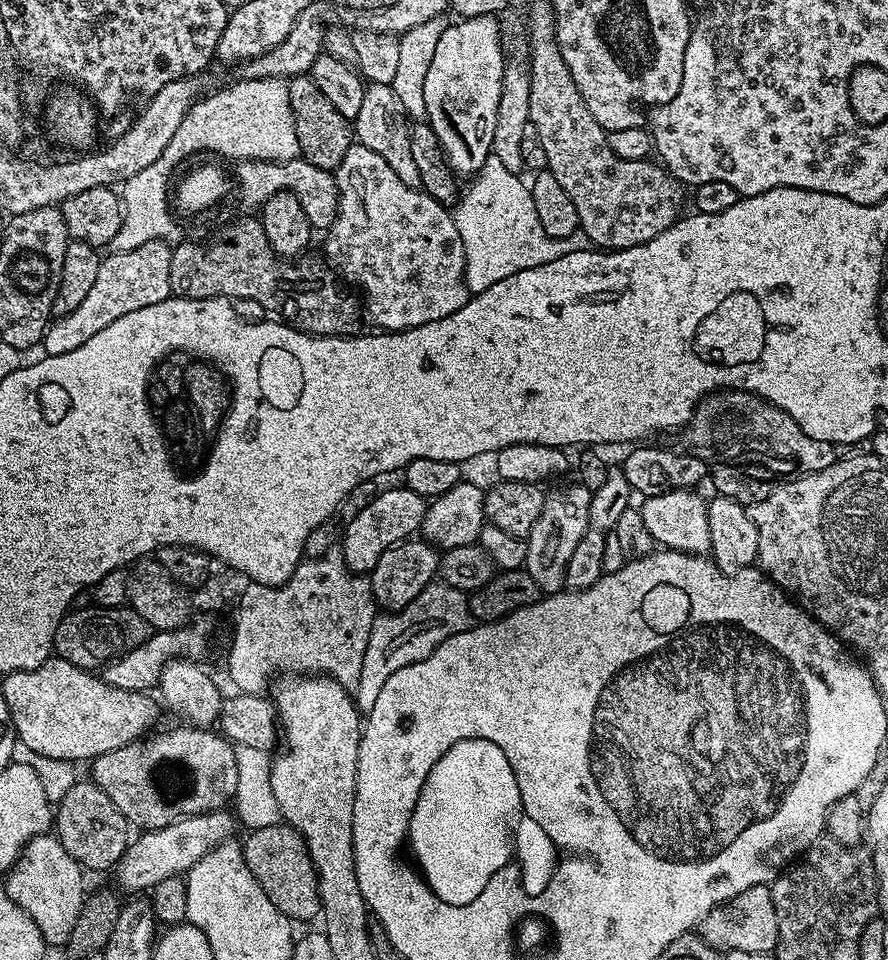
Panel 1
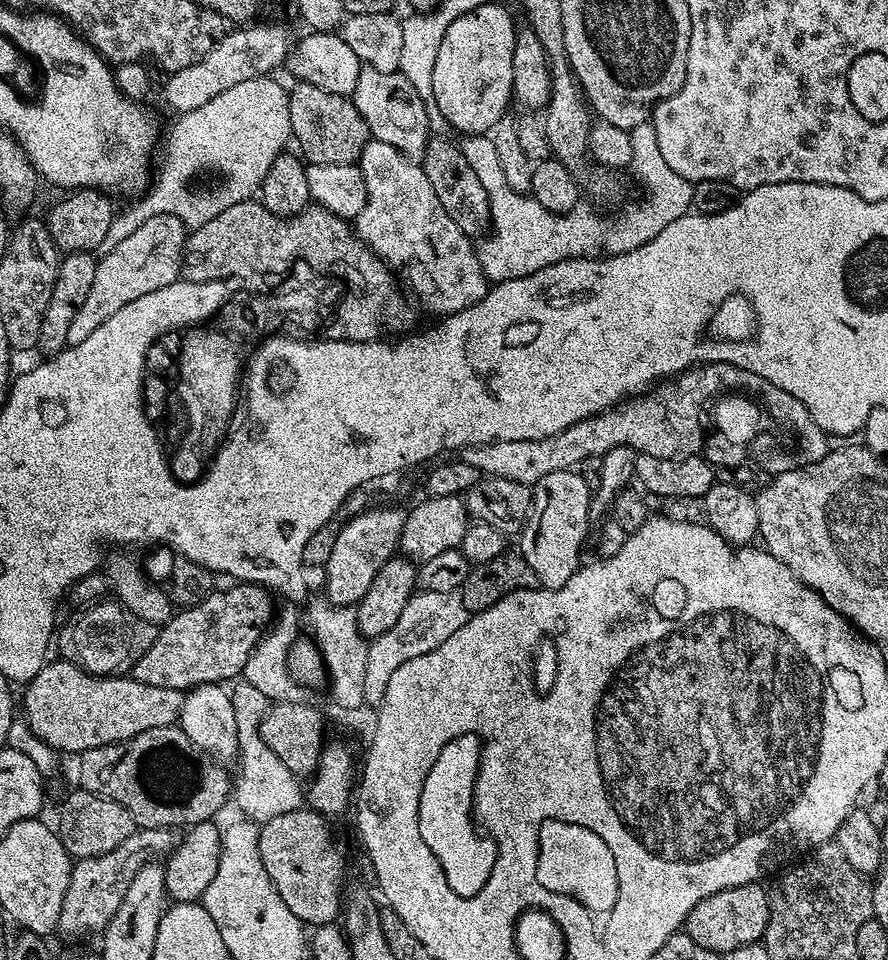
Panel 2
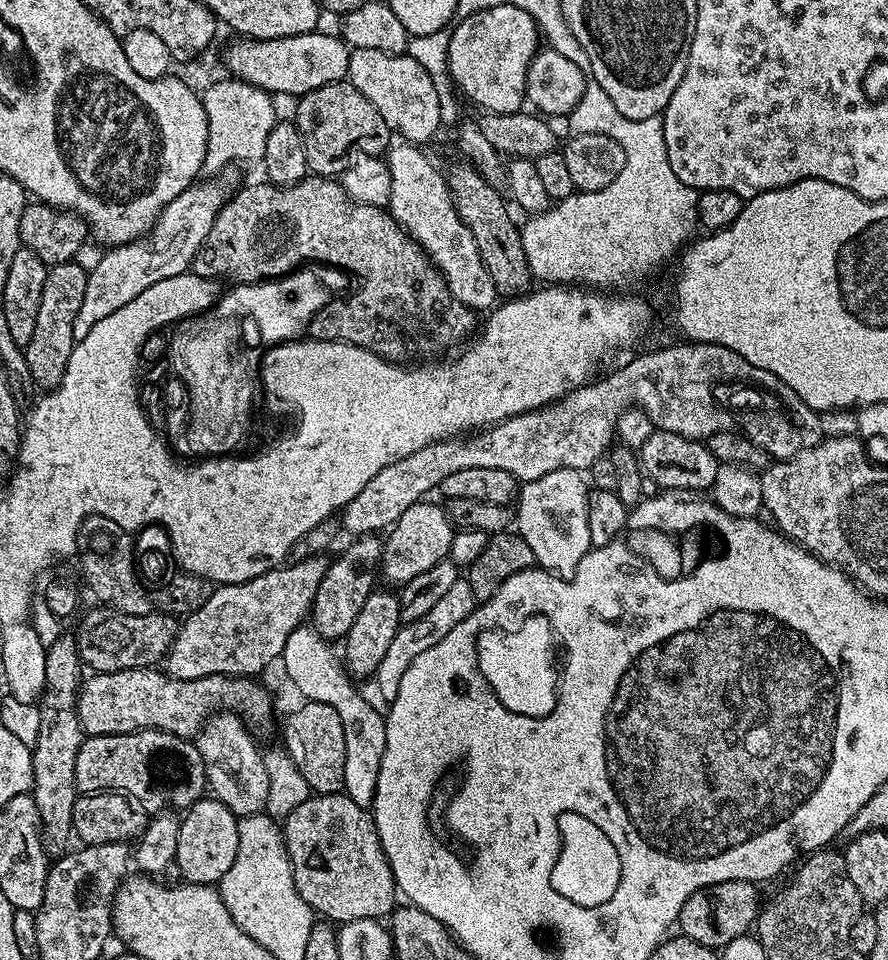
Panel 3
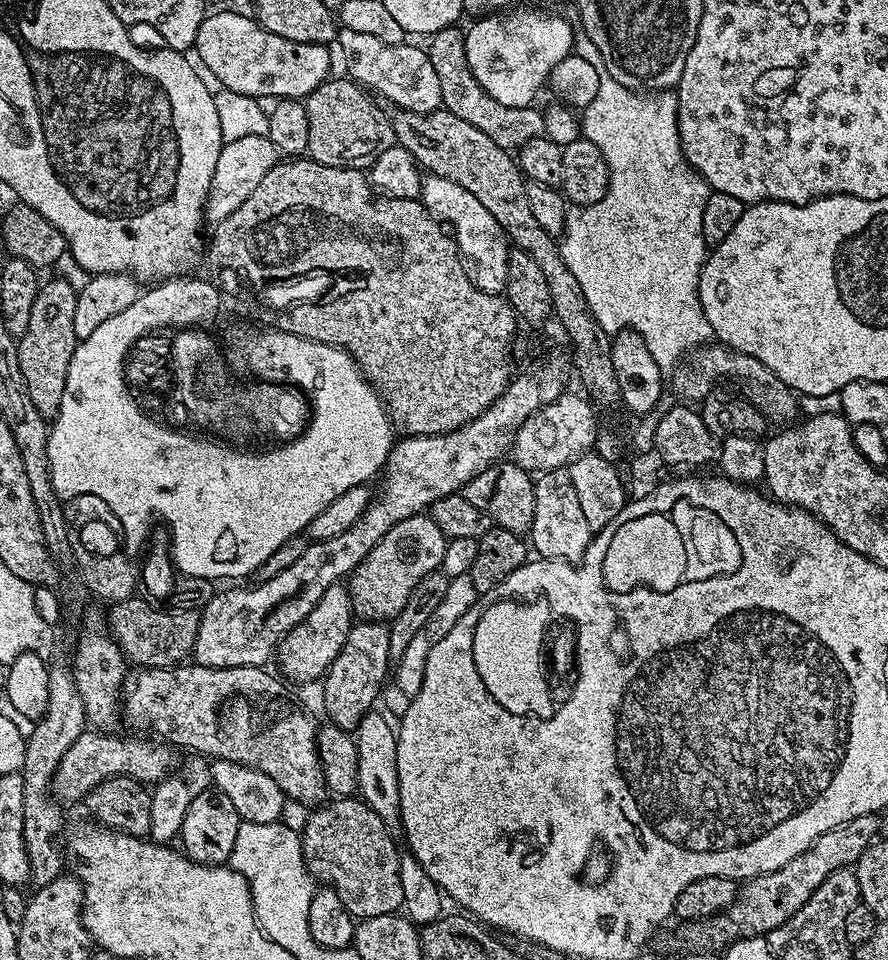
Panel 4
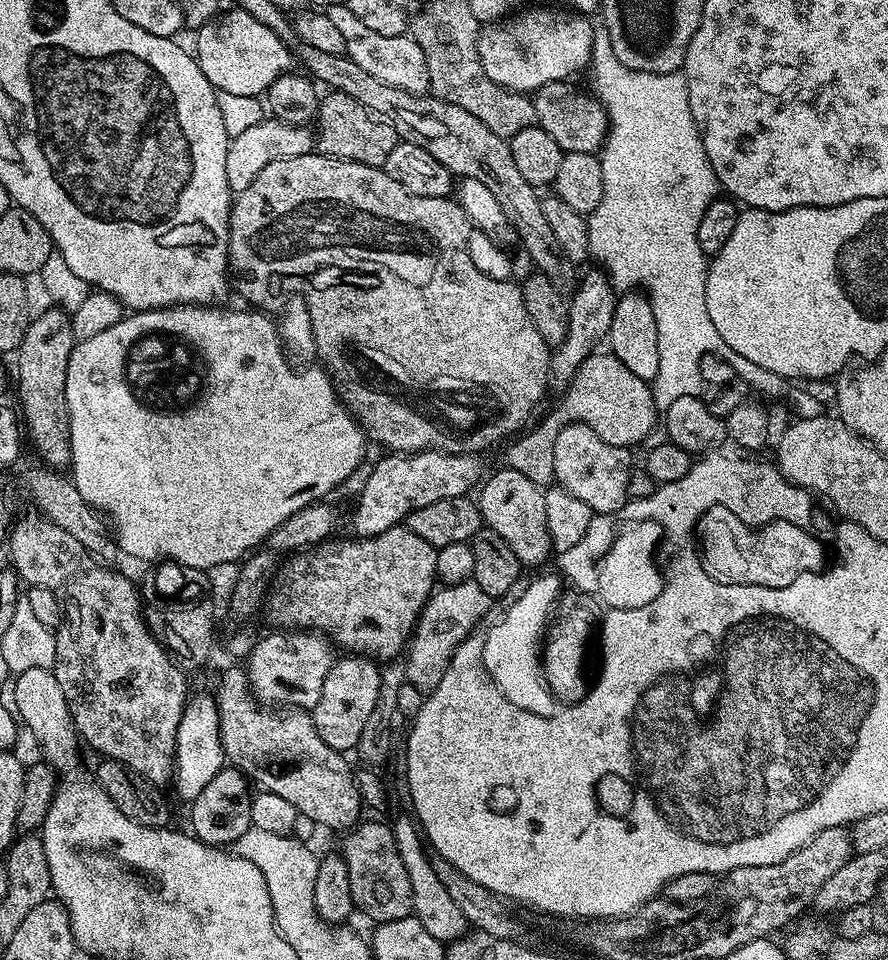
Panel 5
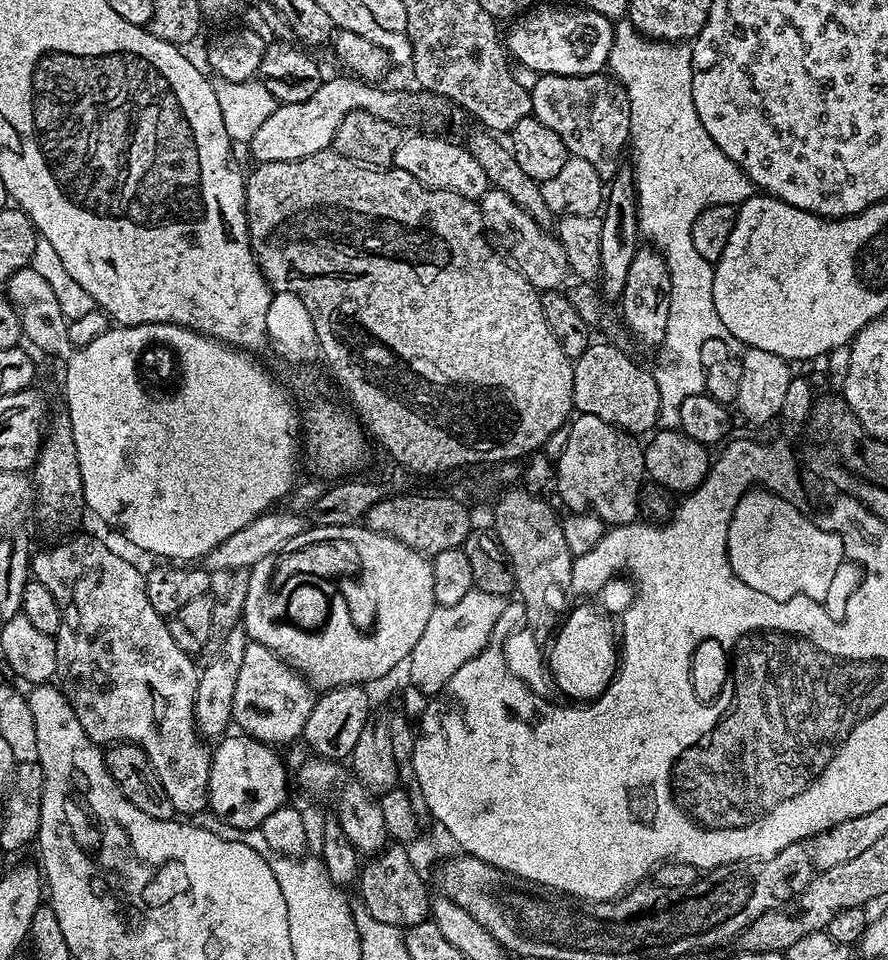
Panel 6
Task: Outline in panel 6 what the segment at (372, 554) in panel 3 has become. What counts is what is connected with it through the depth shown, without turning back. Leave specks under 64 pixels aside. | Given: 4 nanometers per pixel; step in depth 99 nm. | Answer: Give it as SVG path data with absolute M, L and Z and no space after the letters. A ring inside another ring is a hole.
M255 642L246 646L232 707L232 724L240 727L237 729L243 735L269 746L299 741L304 735L306 718L310 718L313 703L314 692L308 681L285 660L278 658L274 650Z

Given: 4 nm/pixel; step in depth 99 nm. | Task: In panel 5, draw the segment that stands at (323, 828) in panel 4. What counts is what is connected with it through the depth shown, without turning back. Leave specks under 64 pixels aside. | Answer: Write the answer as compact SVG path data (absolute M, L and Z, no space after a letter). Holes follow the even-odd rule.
M365 819L357 823L347 833L342 855L346 870L350 872L350 894L353 905L360 908L372 919L372 922L397 920L412 915L410 879L402 857L398 854L394 834L387 823L379 824L376 820Z

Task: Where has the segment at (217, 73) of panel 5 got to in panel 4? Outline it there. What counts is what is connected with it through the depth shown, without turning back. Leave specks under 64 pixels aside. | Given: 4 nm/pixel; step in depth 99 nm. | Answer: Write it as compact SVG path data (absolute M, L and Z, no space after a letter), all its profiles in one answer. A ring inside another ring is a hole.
M216 12L205 15L202 26L198 26L198 38L194 52L200 55L199 63L208 67L207 75L220 83L221 89L234 94L246 94L257 98L272 96L281 100L300 100L306 98L319 84L329 79L332 68L332 56L329 45L311 44L310 42L290 42L290 38L278 38L270 34L251 15L243 16L240 12Z

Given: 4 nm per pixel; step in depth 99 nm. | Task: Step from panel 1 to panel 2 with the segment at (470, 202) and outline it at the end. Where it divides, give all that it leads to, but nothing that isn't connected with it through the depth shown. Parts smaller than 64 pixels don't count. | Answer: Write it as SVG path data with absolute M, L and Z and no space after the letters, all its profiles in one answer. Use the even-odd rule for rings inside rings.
M652 123L640 124L631 129L634 142L634 158L630 172L640 179L644 187L644 204L632 204L625 212L620 212L611 220L608 216L599 216L592 208L577 206L568 212L546 210L531 195L515 192L502 174L498 162L498 150L488 134L468 134L459 141L466 162L478 174L490 202L492 222L490 231L479 241L478 255L480 269L489 281L513 280L526 274L534 274L554 262L578 260L581 258L599 258L617 256L638 246L646 246L654 234L666 230L674 218L689 215L692 208L693 181L682 178L670 170L662 150L658 150L658 134L654 134Z

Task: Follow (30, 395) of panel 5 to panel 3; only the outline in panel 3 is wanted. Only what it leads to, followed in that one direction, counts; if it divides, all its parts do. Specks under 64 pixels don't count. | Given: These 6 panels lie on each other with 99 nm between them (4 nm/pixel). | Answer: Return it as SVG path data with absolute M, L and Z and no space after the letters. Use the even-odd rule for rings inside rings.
M75 260L53 264L48 269L46 286L42 286L42 303L38 306L38 319L36 325L34 325L34 334L30 338L30 342L23 345L26 366L30 370L33 381L37 385L41 384L41 389L51 390L55 388L60 383L66 366L70 362L72 346L76 343L74 338L74 318L78 318L78 310L82 306L82 297L86 294L88 274L86 270L82 270L82 266L76 264Z

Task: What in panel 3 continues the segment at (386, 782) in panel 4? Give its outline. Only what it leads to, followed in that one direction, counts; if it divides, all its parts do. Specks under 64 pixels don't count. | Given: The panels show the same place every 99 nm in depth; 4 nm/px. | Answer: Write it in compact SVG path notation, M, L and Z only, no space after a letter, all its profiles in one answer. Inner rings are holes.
M303 624L287 638L280 659L281 666L295 688L307 701L326 702L338 710L345 731L345 773L343 784L345 795L363 808L369 809L376 793L378 769L382 762L382 752L386 748L385 715L370 706L367 697L358 692L352 684L343 661L334 654L329 641L324 640L311 625Z

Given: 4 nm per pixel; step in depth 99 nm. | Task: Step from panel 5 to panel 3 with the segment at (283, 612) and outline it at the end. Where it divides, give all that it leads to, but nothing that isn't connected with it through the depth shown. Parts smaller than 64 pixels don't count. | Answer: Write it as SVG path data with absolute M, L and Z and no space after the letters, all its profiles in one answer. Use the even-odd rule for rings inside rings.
M419 502L410 506L396 523L387 529L378 572L383 579L385 576L390 583L396 584L392 586L402 586L410 582L410 578L422 574L422 570L430 570L430 566L436 565L448 555L454 525L441 505L439 508L436 504L426 503Z

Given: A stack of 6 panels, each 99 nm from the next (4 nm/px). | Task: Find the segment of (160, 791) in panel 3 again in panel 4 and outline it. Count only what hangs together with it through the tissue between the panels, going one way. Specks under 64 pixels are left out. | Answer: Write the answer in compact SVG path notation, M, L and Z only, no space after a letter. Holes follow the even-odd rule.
M85 730L66 750L66 758L58 766L58 770L52 779L52 794L65 805L83 801L90 790L94 790L96 784L102 783L115 776L128 776L145 786L155 786L167 776L172 775L177 767L177 753L173 745L167 742L152 740L130 740L128 737L108 736L104 730Z

